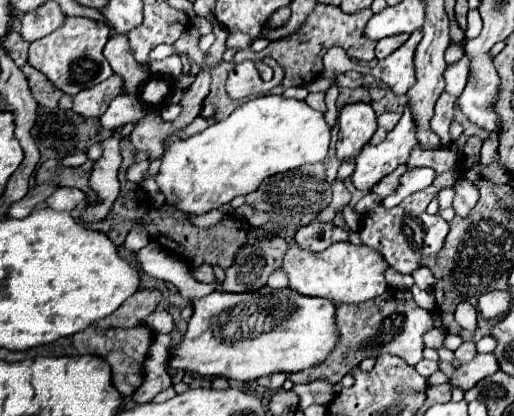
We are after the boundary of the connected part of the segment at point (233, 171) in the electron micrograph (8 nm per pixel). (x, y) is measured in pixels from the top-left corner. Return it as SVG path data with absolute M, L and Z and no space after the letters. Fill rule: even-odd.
M283 95L255 97L205 131L183 141L171 141L161 155L163 163L155 179L167 203L179 205L187 215L203 215L237 195L255 191L269 175L321 163L327 157L329 141L331 127L325 115L305 101Z

